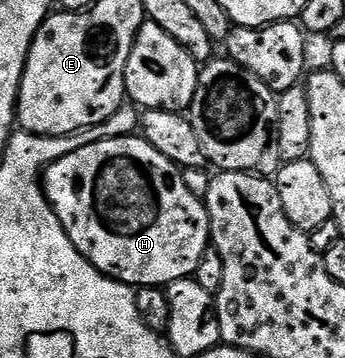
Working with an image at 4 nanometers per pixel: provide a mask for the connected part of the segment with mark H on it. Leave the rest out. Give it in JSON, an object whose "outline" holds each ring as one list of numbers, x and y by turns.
{"outline":[[111,134,47,164,44,191,50,208,60,218,68,238,72,238,72,246,80,250,84,259,106,276,135,289,161,288,177,280,191,279,198,271,200,258,212,244,205,203,184,186,182,169,138,134]]}

